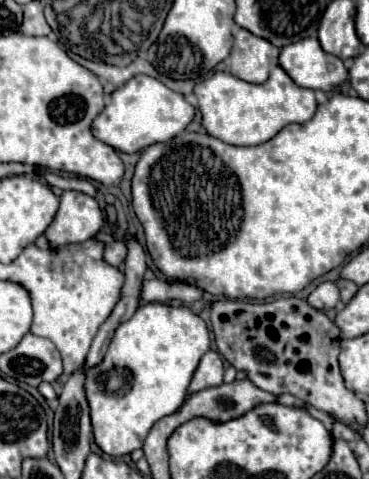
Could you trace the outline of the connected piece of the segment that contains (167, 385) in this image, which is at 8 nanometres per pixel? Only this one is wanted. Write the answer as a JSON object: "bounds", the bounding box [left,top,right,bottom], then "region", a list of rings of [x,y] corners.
{"bounds":[85,306,209,458],"region":[[[139,306],[133,318],[117,328],[105,360],[87,370],[85,392],[97,446],[113,458],[141,448],[153,424],[183,406],[191,376],[209,346],[207,324],[187,306]]]}

